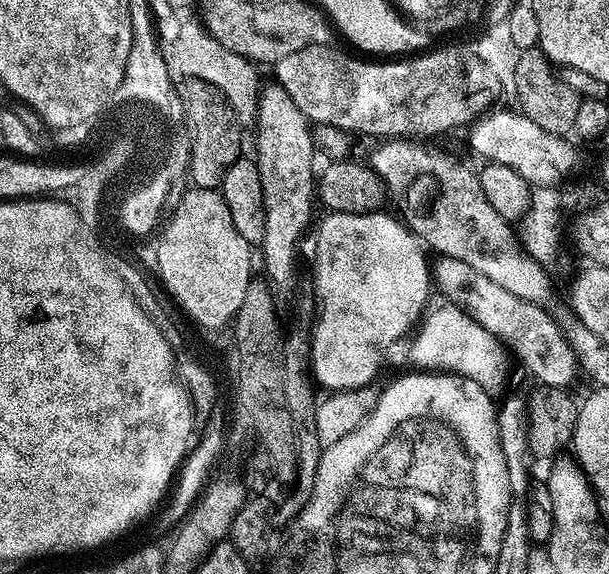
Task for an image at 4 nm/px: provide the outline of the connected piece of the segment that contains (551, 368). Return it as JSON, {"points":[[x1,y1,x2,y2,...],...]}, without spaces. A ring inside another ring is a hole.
{"points":[[436,257,433,262,433,278,437,290,444,294,446,301,452,306,466,310,468,316,499,339,502,343,511,343,520,362,536,379,540,386,570,387,575,373,580,373,579,361,575,358,573,348,565,340,561,328,554,317,542,306,534,302,525,302,499,284,493,284,489,276,481,276,477,268,469,268,469,264,461,264,461,260]]}

